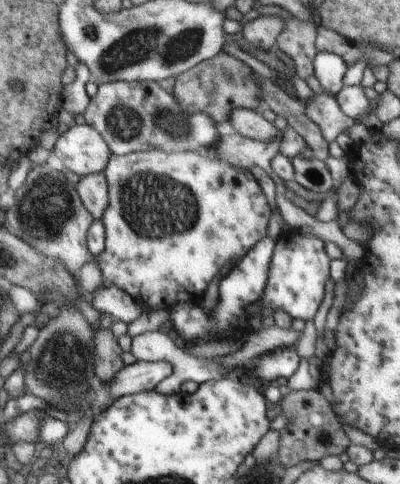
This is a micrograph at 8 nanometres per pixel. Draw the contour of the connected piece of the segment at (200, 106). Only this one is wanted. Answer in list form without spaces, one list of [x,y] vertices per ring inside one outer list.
[[[221,50],[211,59],[178,74],[172,96],[182,108],[183,114],[190,117],[192,114],[206,112],[219,125],[229,120],[229,113],[233,109],[262,110],[261,78],[244,60],[238,60]]]

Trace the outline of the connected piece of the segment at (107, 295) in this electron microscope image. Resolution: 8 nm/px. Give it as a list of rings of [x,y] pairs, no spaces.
[[[116,286],[97,287],[89,300],[99,313],[108,312],[115,320],[123,320],[126,323],[138,318],[144,310],[132,295]]]

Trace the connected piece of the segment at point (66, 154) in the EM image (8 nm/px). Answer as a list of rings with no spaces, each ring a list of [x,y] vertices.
[[[81,119],[58,138],[53,151],[66,169],[80,177],[102,173],[112,153],[100,133]]]

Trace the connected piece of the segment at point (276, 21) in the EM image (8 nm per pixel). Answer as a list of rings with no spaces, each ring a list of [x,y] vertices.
[[[261,15],[243,28],[244,40],[257,48],[268,51],[276,45],[277,36],[283,31],[286,17]]]

